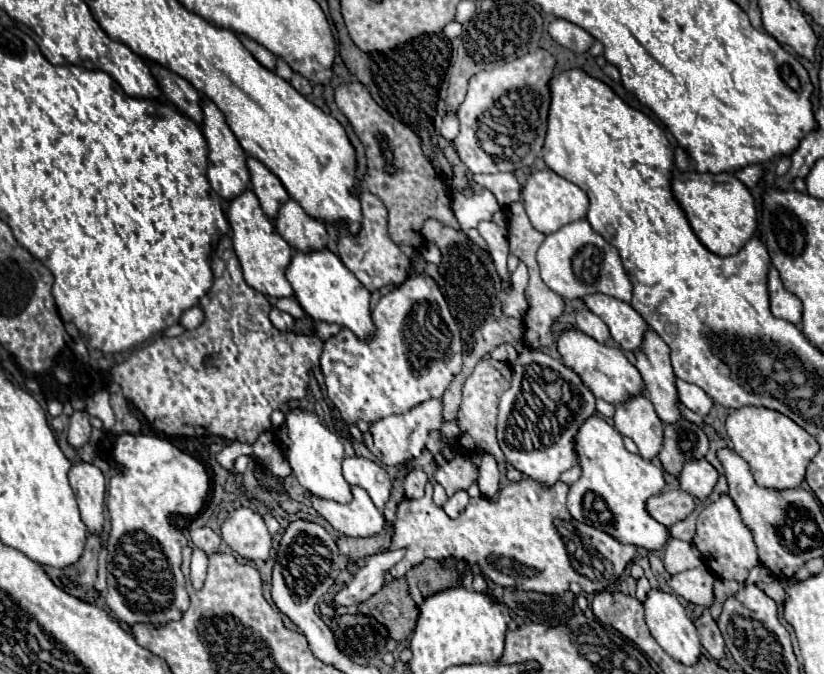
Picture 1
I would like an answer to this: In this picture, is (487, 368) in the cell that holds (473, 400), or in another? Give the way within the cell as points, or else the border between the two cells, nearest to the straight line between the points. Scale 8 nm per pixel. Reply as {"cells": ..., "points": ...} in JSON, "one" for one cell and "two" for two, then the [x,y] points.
{"cells":"one","points":[[475,381]]}

